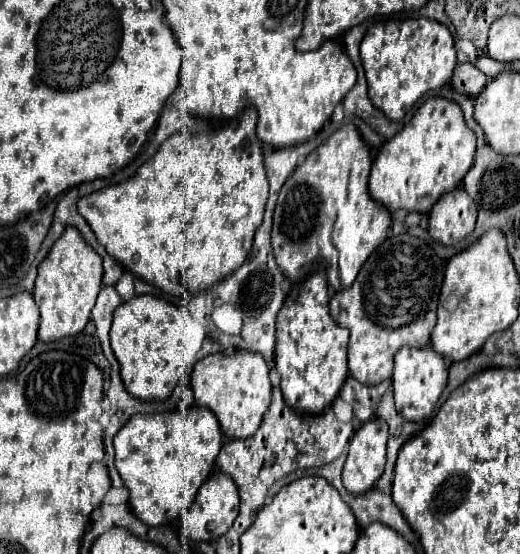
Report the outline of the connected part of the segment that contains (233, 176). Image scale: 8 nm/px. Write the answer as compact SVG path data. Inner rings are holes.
M251 108L239 114L239 122L233 120L219 132L173 134L129 180L83 196L77 202L79 214L89 222L107 252L147 284L179 296L185 292L193 296L207 290L245 262L263 218L267 176L255 124L257 112Z

